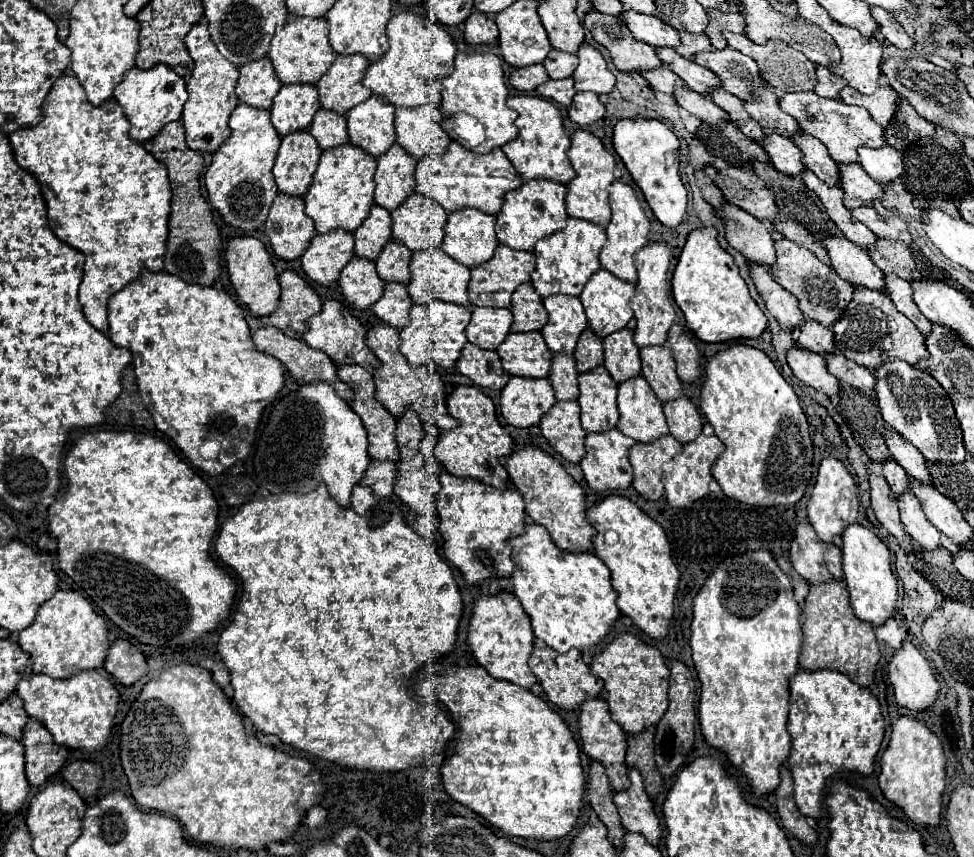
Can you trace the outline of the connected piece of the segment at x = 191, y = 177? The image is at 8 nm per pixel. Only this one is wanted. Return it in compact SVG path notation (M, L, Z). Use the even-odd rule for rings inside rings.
M181 120L167 122L151 140L151 154L163 162L169 170L169 182L173 190L171 214L169 214L169 238L165 252L165 272L181 276L187 282L209 286L221 272L221 236L213 222L211 206L201 196L201 172L203 156L193 152L185 144L185 130Z

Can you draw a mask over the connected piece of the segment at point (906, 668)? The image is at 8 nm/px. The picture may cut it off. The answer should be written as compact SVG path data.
M905 640L889 660L889 680L895 688L897 704L909 710L927 710L939 692L939 684L931 672L929 662Z

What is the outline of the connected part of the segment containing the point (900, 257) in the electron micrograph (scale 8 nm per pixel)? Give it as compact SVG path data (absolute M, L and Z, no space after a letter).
M877 240L877 244L869 248L869 256L885 274L895 274L907 282L921 280L921 274L909 248L899 240Z

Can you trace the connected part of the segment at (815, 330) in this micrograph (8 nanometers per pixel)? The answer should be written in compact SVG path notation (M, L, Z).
M807 320L801 328L799 328L799 338L797 338L799 346L821 354L821 356L829 356L833 352L837 352L835 348L835 336L831 328L823 328L821 324L815 324L813 320Z

